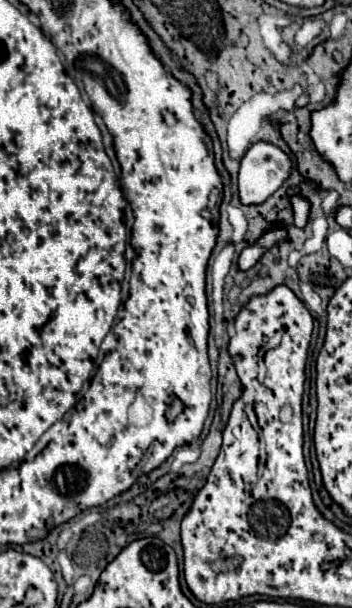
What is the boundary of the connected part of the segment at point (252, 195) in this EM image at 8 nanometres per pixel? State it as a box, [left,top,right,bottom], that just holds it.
[238,143,290,205]

